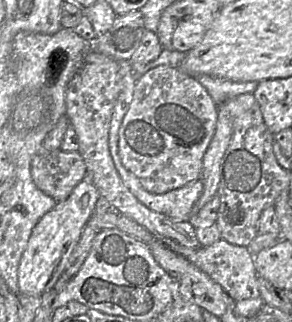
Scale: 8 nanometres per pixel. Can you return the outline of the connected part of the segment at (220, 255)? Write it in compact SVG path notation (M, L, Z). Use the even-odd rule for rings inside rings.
M218 240L212 245L202 246L186 259L216 282L235 302L259 297L259 277L254 256L246 247Z

